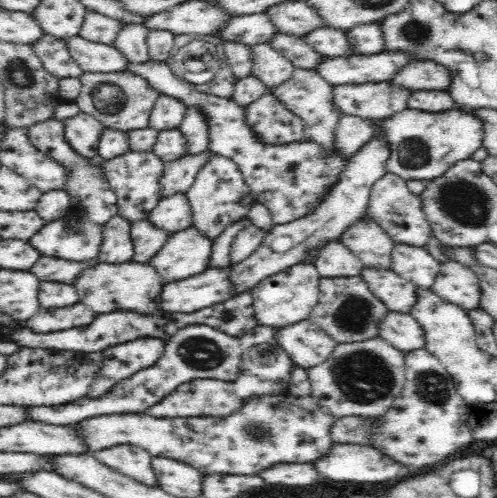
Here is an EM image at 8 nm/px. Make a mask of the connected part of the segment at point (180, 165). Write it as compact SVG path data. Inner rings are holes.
M206 150L200 154L184 155L183 158L165 162L162 177L158 180L161 197L185 194L205 166L210 154L213 152Z

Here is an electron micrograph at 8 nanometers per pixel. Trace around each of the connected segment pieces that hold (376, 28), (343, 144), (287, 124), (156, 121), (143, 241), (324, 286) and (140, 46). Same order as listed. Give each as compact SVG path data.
M378 23L356 25L346 30L345 33L352 55L376 54L384 50L382 29Z
M341 115L335 128L333 152L350 160L374 136L374 127L368 119L356 115Z
M267 92L244 109L246 125L254 137L272 146L302 142L304 125L302 119Z
M159 95L151 110L148 127L157 131L178 129L186 111L186 105L180 99Z
M147 218L144 221L132 223L130 234L134 249L130 261L138 263L147 263L169 238L166 231L155 228Z
M361 275L355 277L324 278L319 282L319 301L312 309L310 322L317 324L336 342L350 343L378 337L380 321L388 314L388 307L368 289Z
M122 23L112 46L116 47L129 62L136 64L148 62L148 47L146 46L148 31L144 24Z

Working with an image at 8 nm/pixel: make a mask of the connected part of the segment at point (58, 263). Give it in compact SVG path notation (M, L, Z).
M42 256L34 266L32 266L32 274L36 274L40 280L52 280L52 282L66 282L72 284L76 280L76 276L84 270L98 264L98 260L92 262L66 262L66 260L58 260L58 258L48 258Z

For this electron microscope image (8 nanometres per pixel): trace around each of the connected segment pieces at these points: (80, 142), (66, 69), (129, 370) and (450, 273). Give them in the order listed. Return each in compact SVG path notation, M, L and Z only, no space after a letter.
M80 111L76 116L63 121L66 141L76 153L86 159L98 155L100 132L105 129L98 119Z
M43 34L42 38L38 38L36 42L31 44L31 47L40 59L42 67L57 79L79 78L83 73L80 66L72 61L64 39Z
M142 337L103 350L103 363L97 372L88 397L100 398L121 380L139 370L154 366L164 354L167 341Z
M458 262L441 263L440 274L436 275L431 292L464 310L480 307L480 285L476 272Z

